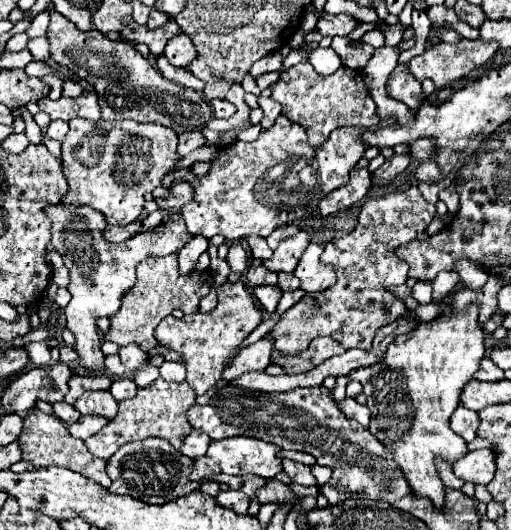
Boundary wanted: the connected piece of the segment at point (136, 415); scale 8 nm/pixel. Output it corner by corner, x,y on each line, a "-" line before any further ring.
159,377
149,387
139,387
139,391
133,399
121,401
117,419
107,423
97,435
89,437
85,441
85,445
89,447
89,451
93,455
97,455
101,459
109,459
119,447
123,447
129,441
141,441
147,437
165,439
179,449
183,439
193,429
187,419
187,409
191,409
193,405
195,405
195,393
185,381
183,383
167,383
165,379

